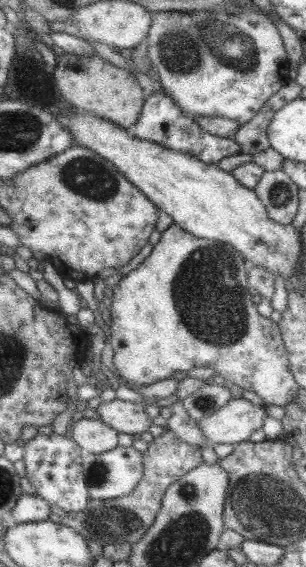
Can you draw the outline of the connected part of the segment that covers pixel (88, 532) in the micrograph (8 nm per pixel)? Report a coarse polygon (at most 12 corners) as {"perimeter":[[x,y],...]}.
{"perimeter":[[169,428],[142,453],[129,495],[90,499],[65,526],[100,546],[141,539],[200,449]]}

